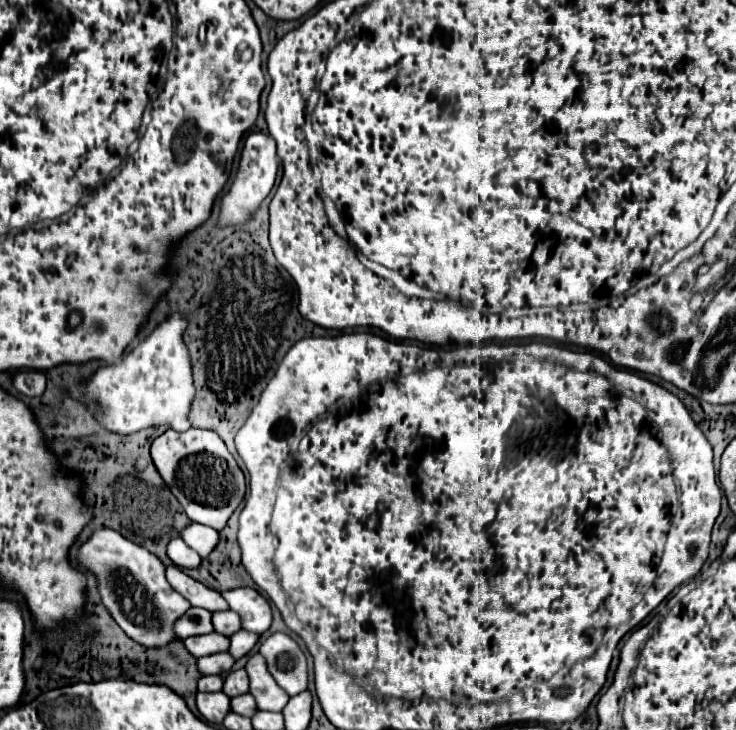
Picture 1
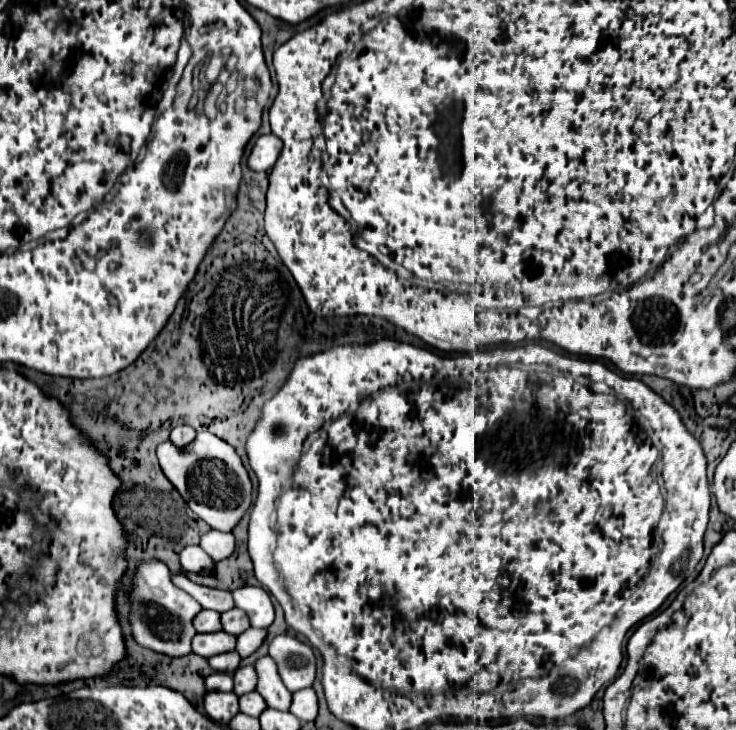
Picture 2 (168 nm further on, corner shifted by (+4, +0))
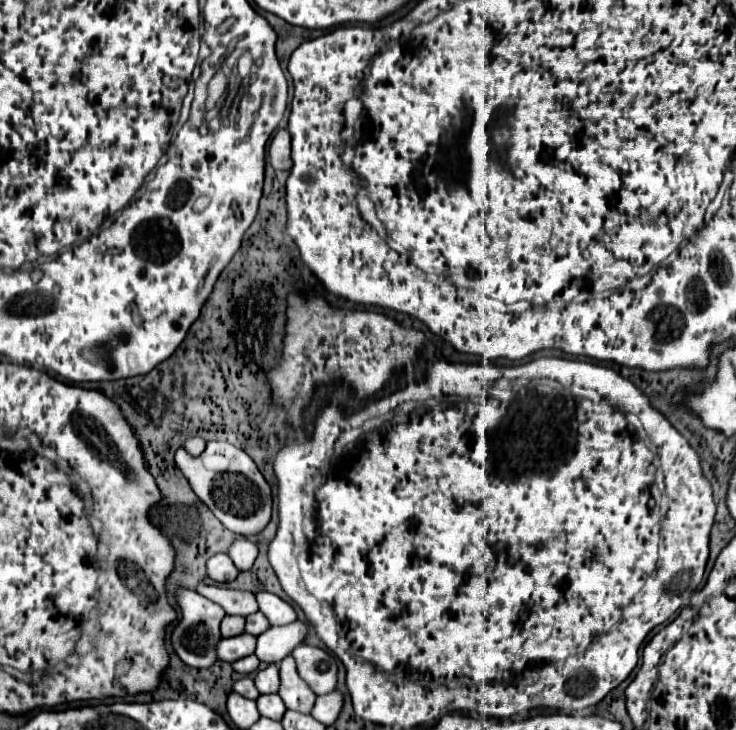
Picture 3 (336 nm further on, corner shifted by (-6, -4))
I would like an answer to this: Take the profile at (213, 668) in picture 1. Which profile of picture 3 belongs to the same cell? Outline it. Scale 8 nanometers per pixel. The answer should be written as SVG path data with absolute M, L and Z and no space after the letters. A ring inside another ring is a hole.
M248 655L248 657L242 657L242 659L234 661L232 669L238 671L238 673L242 673L242 675L252 675L258 669L258 665L260 665L258 657L256 655Z

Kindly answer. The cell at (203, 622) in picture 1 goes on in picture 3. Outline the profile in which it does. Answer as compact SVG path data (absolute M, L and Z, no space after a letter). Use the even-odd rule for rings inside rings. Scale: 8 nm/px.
M226 615L220 623L220 633L222 637L234 637L244 631L244 617L230 617Z

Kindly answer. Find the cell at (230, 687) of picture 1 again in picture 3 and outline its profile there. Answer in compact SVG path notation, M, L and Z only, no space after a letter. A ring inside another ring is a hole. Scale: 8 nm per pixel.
M268 665L266 669L258 671L254 677L254 685L260 693L276 693L278 691L278 665Z

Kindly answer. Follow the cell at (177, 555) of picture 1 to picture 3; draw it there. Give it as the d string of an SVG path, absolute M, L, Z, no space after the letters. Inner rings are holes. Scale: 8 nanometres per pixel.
M218 553L206 561L206 573L210 579L214 579L218 583L228 583L228 581L236 579L238 569L226 553Z

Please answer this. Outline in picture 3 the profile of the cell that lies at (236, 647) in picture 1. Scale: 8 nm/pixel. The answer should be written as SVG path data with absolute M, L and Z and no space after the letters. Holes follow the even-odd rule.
M300 621L282 627L270 627L262 635L258 635L254 655L266 663L278 663L286 655L290 655L292 649L304 641L304 637L306 637L306 625Z

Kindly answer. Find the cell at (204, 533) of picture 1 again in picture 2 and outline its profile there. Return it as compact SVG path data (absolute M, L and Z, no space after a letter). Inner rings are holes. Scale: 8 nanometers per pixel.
M208 531L208 535L204 535L200 539L200 547L216 561L220 559L228 559L228 555L232 555L232 551L236 549L236 541L232 533L222 533L222 531Z

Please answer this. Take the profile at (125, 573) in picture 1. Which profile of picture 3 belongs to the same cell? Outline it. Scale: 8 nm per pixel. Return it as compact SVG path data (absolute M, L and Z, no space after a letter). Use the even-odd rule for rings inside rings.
M178 587L176 589L176 595L174 595L178 607L180 607L180 615L182 619L178 619L172 627L172 649L176 651L176 655L190 667L196 667L196 669L202 669L202 667L210 667L214 661L216 661L216 655L214 655L214 647L218 643L220 637L220 621L222 617L226 615L222 611L222 607L218 607L216 603L208 601L206 597L198 595L196 591L192 589L186 589L186 587Z

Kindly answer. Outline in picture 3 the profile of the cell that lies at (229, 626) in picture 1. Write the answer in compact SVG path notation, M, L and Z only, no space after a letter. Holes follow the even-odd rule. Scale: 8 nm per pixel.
M258 611L258 613L252 613L252 615L246 617L246 629L244 629L244 633L260 635L260 633L264 633L268 627L270 627L268 621L266 621L264 615Z

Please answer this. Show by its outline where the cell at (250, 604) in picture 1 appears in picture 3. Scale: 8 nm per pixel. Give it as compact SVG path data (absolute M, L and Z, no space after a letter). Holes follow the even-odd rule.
M258 591L256 593L256 603L260 607L260 611L266 615L266 619L270 621L270 625L288 625L292 621L296 621L296 613L292 609L290 603L282 601L278 595L268 593L268 591Z

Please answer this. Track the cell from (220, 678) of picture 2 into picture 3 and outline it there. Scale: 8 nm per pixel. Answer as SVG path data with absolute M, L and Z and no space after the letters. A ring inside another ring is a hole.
M242 677L242 679L238 679L234 685L232 685L232 691L236 691L236 693L240 693L242 697L246 697L246 699L258 699L258 689L254 687L254 681L252 681L252 677Z

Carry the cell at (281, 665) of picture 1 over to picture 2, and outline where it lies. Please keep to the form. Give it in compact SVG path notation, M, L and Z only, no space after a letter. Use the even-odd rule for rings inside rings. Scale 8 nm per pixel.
M278 635L270 643L270 657L276 659L280 677L292 693L312 687L316 679L316 655L308 643L296 637Z

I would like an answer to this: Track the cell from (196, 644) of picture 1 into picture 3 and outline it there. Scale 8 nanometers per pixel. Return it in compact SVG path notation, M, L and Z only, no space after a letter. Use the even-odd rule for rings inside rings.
M236 635L236 637L228 637L228 639L220 639L216 645L216 655L220 661L238 661L250 653L254 653L256 647L256 637L254 635Z

